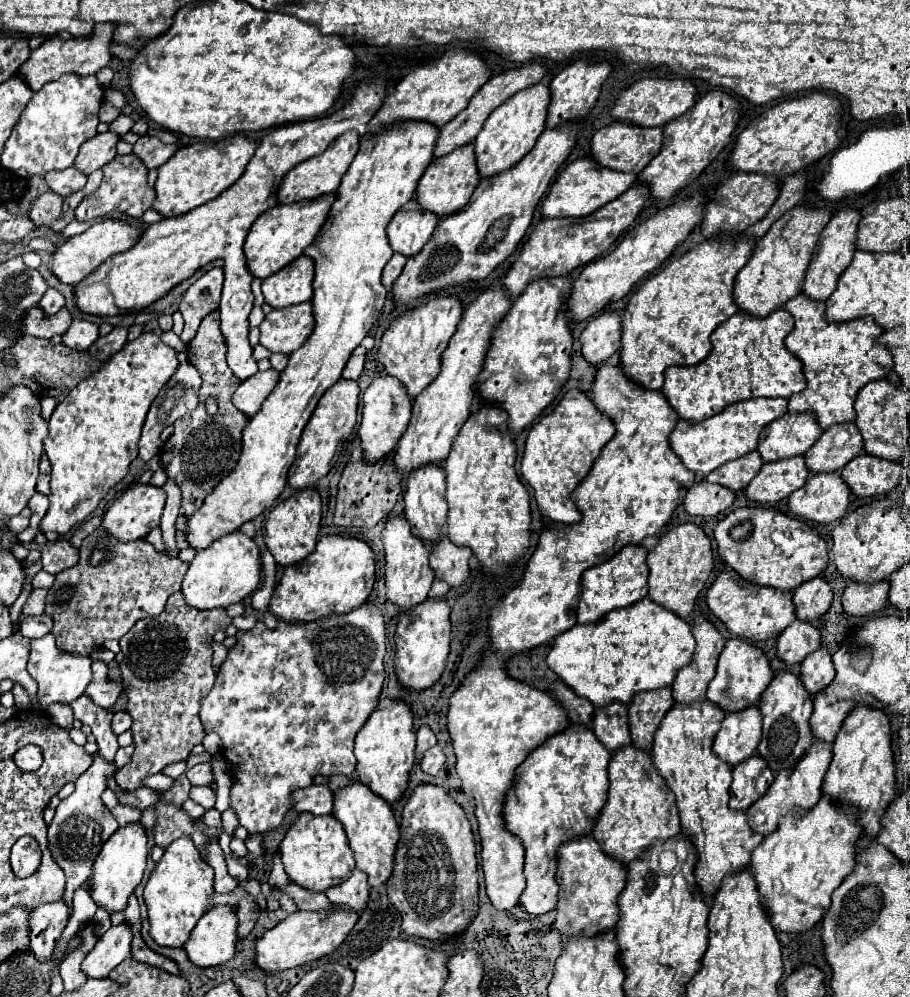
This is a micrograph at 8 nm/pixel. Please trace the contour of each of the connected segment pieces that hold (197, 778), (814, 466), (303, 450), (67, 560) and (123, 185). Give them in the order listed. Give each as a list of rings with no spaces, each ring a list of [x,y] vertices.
[[[209,763],[193,765],[191,769],[187,769],[187,779],[191,781],[191,785],[211,785],[213,783],[211,765]]]
[[[841,423],[825,429],[817,443],[805,453],[805,463],[813,473],[839,471],[863,451],[863,437],[857,425]]]
[[[341,377],[341,381],[329,387],[327,393],[321,397],[317,409],[313,411],[309,423],[303,429],[303,435],[297,447],[297,457],[289,469],[289,485],[293,489],[315,487],[315,483],[329,473],[329,469],[333,467],[331,461],[337,453],[337,447],[351,435],[357,423],[357,395],[359,395],[357,381]]]
[[[57,539],[53,543],[45,543],[45,547],[41,549],[41,557],[43,557],[43,569],[47,573],[57,575],[77,565],[79,549],[73,547],[73,543],[67,539]]]
[[[117,155],[113,161],[109,161],[105,167],[103,167],[103,181],[101,181],[101,187],[85,197],[79,207],[75,209],[75,217],[77,221],[93,221],[97,217],[105,217],[113,211],[119,211],[119,213],[125,213],[129,217],[135,217],[135,219],[141,219],[141,215],[151,209],[155,201],[155,191],[147,185],[147,167],[143,165],[143,161],[137,157],[137,155]]]

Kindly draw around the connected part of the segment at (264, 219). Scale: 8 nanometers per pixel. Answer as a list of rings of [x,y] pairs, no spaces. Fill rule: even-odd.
[[[329,193],[307,201],[295,201],[289,205],[279,203],[273,209],[259,215],[245,241],[247,267],[253,273],[253,277],[265,279],[271,273],[277,273],[279,269],[283,269],[293,259],[301,257],[305,249],[315,241],[317,233],[321,231],[321,225],[325,225],[333,201],[337,201],[337,195]]]

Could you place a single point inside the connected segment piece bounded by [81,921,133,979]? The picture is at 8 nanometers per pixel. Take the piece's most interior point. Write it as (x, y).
(113, 947)

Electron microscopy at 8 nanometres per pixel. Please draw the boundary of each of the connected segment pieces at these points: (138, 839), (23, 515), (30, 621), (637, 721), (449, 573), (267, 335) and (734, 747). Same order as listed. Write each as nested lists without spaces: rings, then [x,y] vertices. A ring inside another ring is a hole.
[[[139,821],[119,827],[117,833],[113,833],[113,837],[109,837],[109,841],[105,841],[105,845],[93,865],[91,897],[95,899],[95,903],[103,905],[109,913],[123,911],[129,895],[135,891],[135,887],[143,879],[145,859],[147,859],[147,831],[145,831],[145,827]]]
[[[23,509],[19,515],[15,515],[15,517],[9,519],[9,527],[11,527],[11,531],[15,535],[19,535],[21,531],[25,531],[29,527],[29,513],[31,513],[29,509]]]
[[[35,615],[35,617],[23,617],[19,623],[19,633],[27,639],[39,639],[51,633],[53,629],[53,619],[49,615]]]
[[[671,685],[655,691],[637,693],[633,697],[633,703],[629,703],[629,729],[635,747],[651,751],[653,733],[671,705],[673,705]]]
[[[443,535],[433,543],[429,563],[431,563],[437,579],[447,581],[451,587],[459,587],[469,575],[469,557],[471,555],[473,553],[469,547],[453,545],[447,539],[447,535]]]
[[[299,303],[293,307],[273,309],[265,315],[261,329],[261,345],[267,347],[271,353],[291,355],[297,351],[315,327],[313,317],[313,303]]]
[[[757,705],[743,709],[741,713],[725,715],[721,729],[715,737],[713,749],[729,765],[737,765],[757,751],[761,741],[761,713]]]

